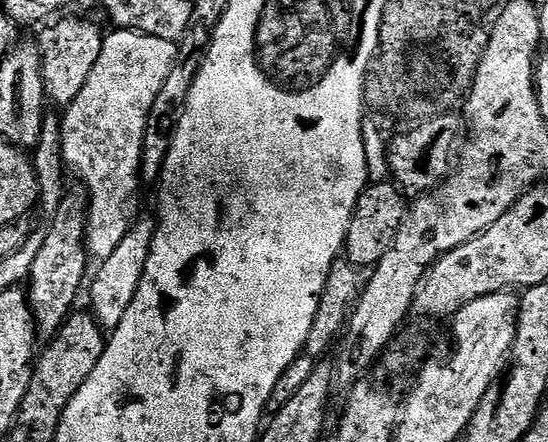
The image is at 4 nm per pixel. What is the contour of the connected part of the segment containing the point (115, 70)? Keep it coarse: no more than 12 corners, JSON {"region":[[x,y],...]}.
{"region":[[115,28],[61,118],[87,252],[136,221],[141,139],[178,45]]}

